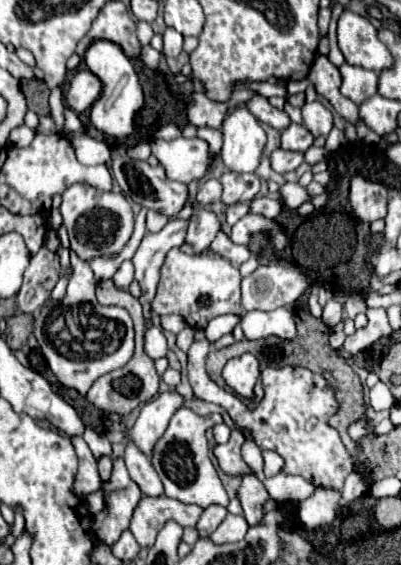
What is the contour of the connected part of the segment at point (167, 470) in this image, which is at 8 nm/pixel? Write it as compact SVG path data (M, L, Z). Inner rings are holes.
M179 408L173 414L165 434L157 442L157 448L151 456L151 464L165 486L165 496L175 498L183 504L197 504L204 509L213 506L213 504L227 508L229 497L223 484L221 484L221 480L219 480L219 476L217 476L215 466L209 460L205 430L207 430L205 418L197 416L189 408Z

